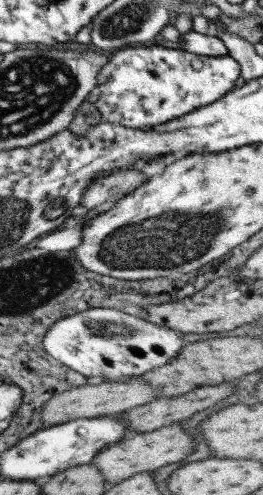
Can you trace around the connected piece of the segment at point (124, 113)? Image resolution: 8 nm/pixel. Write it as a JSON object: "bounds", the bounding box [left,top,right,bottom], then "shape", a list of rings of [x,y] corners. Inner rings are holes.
{"bounds":[89,45,239,129],"shape":[[[134,45],[109,55],[107,65],[97,73],[97,85],[89,94],[97,92],[93,105],[104,122],[139,129],[186,116],[191,110],[217,101],[235,87],[239,75],[239,64],[227,53],[207,57],[177,48]]]}

